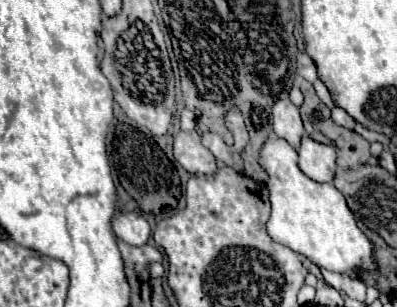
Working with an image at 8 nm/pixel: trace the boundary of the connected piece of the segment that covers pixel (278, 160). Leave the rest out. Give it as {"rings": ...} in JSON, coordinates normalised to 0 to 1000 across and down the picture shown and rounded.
{"rings":[[[678,450],[657,482],[657,541],[673,554],[673,612],[683,625],[683,710],[673,723],[678,769],[763,827],[804,873],[829,886],[904,899],[909,886],[950,886],[940,788],[909,756],[869,638],[839,599],[798,599],[748,541],[748,495],[718,456]]]}

